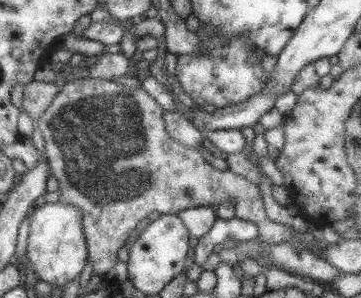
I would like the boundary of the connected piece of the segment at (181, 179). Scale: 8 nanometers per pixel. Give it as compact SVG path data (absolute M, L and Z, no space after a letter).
M90 77L66 82L37 125L45 140L44 153L49 159L51 172L61 184L60 201L78 205L84 211L92 275L107 276L108 270L116 262L118 248L124 244L138 220L146 218L150 212L155 215L177 215L185 208L235 202L235 217L253 222L260 240L271 240L278 244L289 238L298 241L305 239L304 234L291 236L286 225L274 223L266 217L257 185L228 168L217 170L202 157L200 150L186 148L172 140L165 132L163 112L163 108L141 87L129 89L113 80Z

